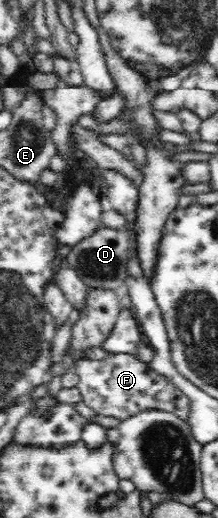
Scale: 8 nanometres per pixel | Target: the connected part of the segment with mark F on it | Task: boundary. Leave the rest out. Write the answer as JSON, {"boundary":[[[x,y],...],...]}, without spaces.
{"boundary":[[[107,352],[105,357],[101,359],[89,359],[87,357],[79,357],[74,361],[74,364],[72,365],[71,371],[73,373],[76,373],[79,376],[79,384],[78,389],[80,390],[80,395],[82,396],[82,401],[87,405],[87,408],[89,410],[93,411],[93,414],[101,415],[104,417],[113,417],[115,420],[126,421],[127,419],[130,419],[131,417],[136,417],[139,413],[142,413],[146,410],[160,410],[160,411],[167,411],[171,413],[175,413],[180,419],[187,420],[189,415],[189,408],[190,408],[190,400],[185,396],[181,390],[179,390],[175,383],[173,383],[173,380],[171,378],[164,376],[161,373],[157,373],[157,371],[151,369],[148,365],[145,365],[142,361],[139,361],[137,359],[137,356],[130,354],[130,353],[109,353]]]}

